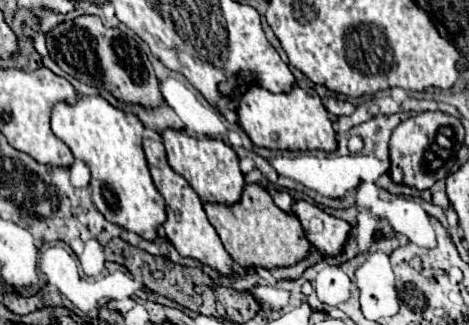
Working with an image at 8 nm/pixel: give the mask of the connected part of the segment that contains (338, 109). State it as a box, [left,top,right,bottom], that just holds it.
[324,98,354,116]

